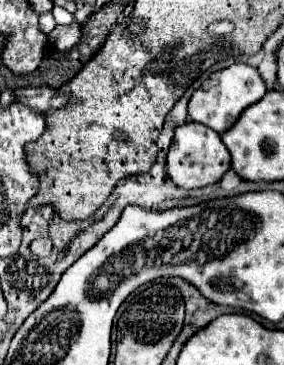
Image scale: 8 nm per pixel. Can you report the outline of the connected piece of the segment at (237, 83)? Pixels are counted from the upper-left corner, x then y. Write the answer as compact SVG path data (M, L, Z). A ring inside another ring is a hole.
M232 64L230 68L224 68L220 72L214 72L190 98L188 102L188 116L194 122L200 122L218 134L226 132L228 128L234 126L234 122L240 118L240 114L258 102L266 94L264 80L260 78L258 70L248 66L248 64Z

